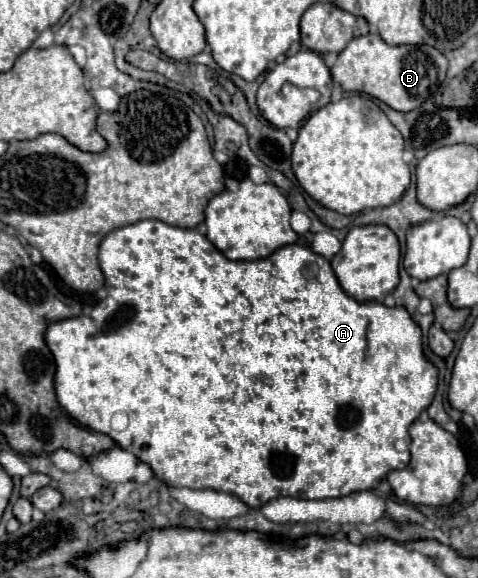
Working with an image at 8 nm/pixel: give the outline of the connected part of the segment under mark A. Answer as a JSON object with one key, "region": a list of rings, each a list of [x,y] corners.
{"region":[[[142,220],[142,222],[136,222],[136,224],[130,224],[130,226],[124,226],[124,228],[118,228],[114,232],[110,232],[102,244],[100,244],[100,254],[98,254],[98,262],[100,262],[100,268],[106,276],[106,290],[108,290],[108,298],[104,298],[100,304],[94,306],[92,310],[92,324],[76,324],[78,318],[72,318],[72,320],[60,320],[60,322],[54,322],[50,324],[50,328],[46,330],[46,344],[48,348],[52,350],[54,354],[54,360],[56,360],[56,396],[58,396],[58,402],[62,404],[62,408],[72,416],[76,418],[76,422],[80,426],[88,426],[90,430],[96,430],[96,432],[102,432],[102,434],[108,434],[120,448],[132,452],[134,456],[138,456],[142,462],[150,464],[154,468],[154,474],[156,478],[160,478],[162,482],[170,484],[170,486],[176,486],[176,488],[194,488],[194,490],[202,490],[202,488],[210,488],[210,490],[218,490],[218,492],[230,492],[230,494],[236,494],[242,502],[246,502],[250,508],[260,508],[264,506],[266,502],[274,500],[274,498],[284,498],[284,496],[290,496],[290,498],[300,498],[300,500],[322,500],[322,498],[340,498],[340,496],[346,496],[346,494],[352,494],[352,492],[360,492],[360,490],[374,490],[378,488],[378,484],[388,476],[388,472],[392,470],[398,470],[398,468],[406,468],[408,462],[410,462],[410,452],[408,452],[408,444],[410,444],[410,434],[408,434],[408,428],[412,426],[412,422],[416,422],[420,418],[420,414],[432,404],[434,400],[434,394],[436,394],[436,388],[438,388],[438,368],[424,356],[424,348],[422,348],[422,330],[420,326],[412,320],[412,316],[408,314],[408,310],[404,306],[394,306],[394,308],[388,308],[384,306],[382,302],[358,302],[356,298],[348,296],[336,276],[334,276],[334,270],[330,266],[330,262],[316,254],[310,246],[302,246],[302,244],[292,244],[292,246],[284,246],[280,250],[276,250],[272,256],[268,258],[262,258],[262,260],[228,260],[220,250],[214,248],[214,244],[202,236],[200,232],[196,230],[184,230],[184,228],[178,228],[178,226],[170,226],[166,222],[160,222],[160,220]]]}

